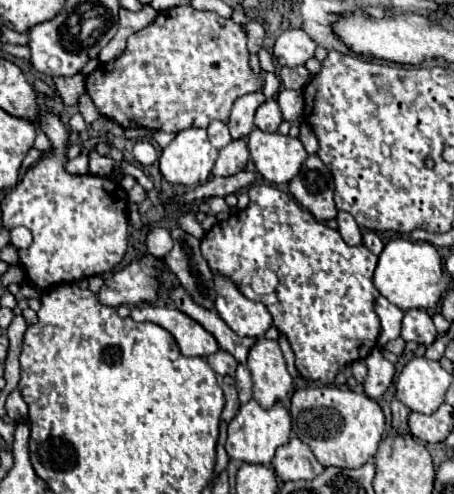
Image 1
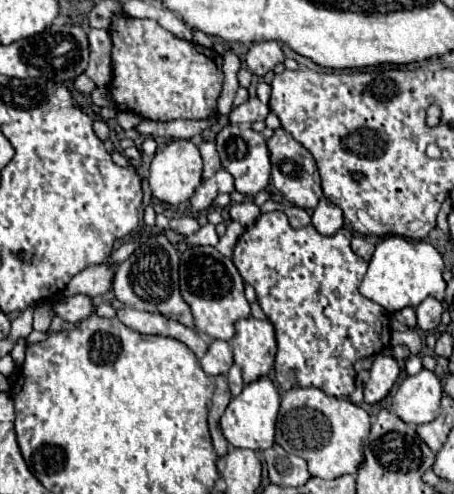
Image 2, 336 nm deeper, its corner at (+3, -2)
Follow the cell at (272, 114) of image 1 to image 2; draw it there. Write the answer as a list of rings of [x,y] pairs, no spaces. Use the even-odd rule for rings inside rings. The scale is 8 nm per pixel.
[[[251,96],[247,102],[231,110],[229,122],[231,124],[253,124],[257,120],[265,120],[267,114],[269,114],[269,106],[261,104],[257,96]]]

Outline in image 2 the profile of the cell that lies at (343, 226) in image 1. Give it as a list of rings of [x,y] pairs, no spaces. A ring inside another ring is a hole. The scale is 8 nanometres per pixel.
[[[321,198],[317,208],[313,210],[311,216],[311,224],[325,236],[331,236],[333,232],[337,232],[343,226],[343,212],[341,208],[337,208],[333,202]]]

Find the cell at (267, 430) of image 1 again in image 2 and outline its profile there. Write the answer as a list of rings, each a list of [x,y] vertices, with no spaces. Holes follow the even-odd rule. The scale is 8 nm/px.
[[[267,376],[257,378],[255,382],[247,384],[239,396],[231,398],[225,414],[221,416],[223,436],[235,448],[265,450],[273,444],[277,410],[279,410],[279,392],[277,392],[277,388],[273,386],[273,382]]]

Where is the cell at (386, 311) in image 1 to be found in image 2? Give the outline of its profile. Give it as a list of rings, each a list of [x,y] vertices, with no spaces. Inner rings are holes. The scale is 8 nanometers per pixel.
[[[403,308],[403,310],[395,312],[393,316],[395,316],[399,322],[407,324],[409,328],[415,328],[415,326],[417,326],[417,318],[415,318],[415,310],[413,310],[413,308]]]

